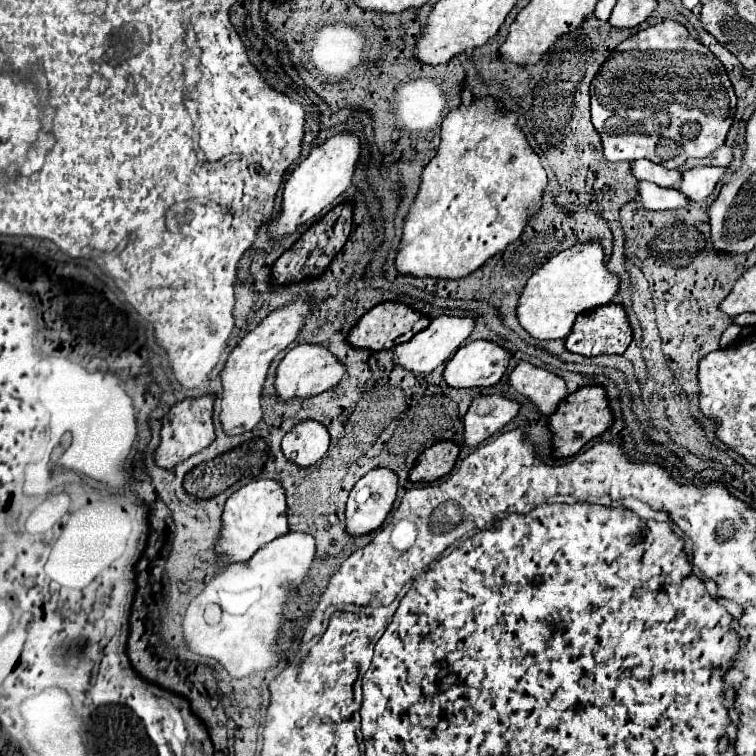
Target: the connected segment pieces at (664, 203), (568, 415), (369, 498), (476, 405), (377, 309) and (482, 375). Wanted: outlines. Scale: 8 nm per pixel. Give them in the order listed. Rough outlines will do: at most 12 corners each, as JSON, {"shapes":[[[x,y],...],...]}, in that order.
{"shapes":[[[641,182],[639,202],[649,210],[677,210],[691,200],[675,188]],[[585,386],[549,416],[557,458],[607,432],[603,386]],[[373,468],[349,494],[347,532],[377,530],[393,508],[397,474]],[[475,398],[463,418],[465,444],[479,446],[517,416],[519,402]],[[403,302],[373,306],[347,340],[393,348],[431,322]],[[491,340],[457,350],[443,376],[453,388],[487,388],[511,358]]]}

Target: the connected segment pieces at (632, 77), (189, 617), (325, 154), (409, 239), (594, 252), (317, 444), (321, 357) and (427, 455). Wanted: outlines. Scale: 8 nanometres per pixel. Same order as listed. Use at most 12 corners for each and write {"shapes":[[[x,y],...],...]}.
{"shapes":[[[685,24],[631,34],[591,82],[611,162],[725,146],[737,96]],[[287,532],[229,564],[183,616],[187,646],[235,678],[281,662],[289,588],[315,560]],[[339,132],[297,164],[283,212],[269,228],[289,236],[353,182],[361,142]],[[493,96],[441,124],[401,274],[475,272],[549,180]],[[599,240],[549,258],[529,278],[519,324],[565,338],[611,302],[619,276]],[[301,420],[283,436],[291,462],[311,466],[327,452],[329,432]],[[299,344],[277,368],[277,396],[335,388],[347,366],[323,344]],[[453,440],[419,454],[411,482],[435,482],[447,476],[459,456]]]}

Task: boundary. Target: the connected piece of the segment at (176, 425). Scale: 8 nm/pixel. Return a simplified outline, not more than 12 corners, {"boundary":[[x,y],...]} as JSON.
{"boundary":[[215,394],[163,418],[155,462],[173,468],[215,440]]}

